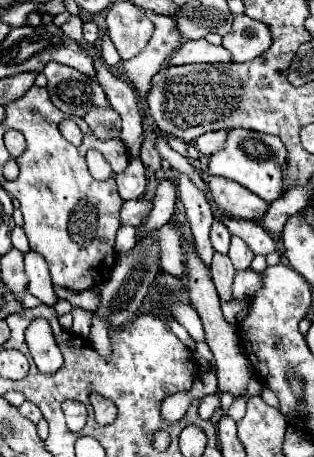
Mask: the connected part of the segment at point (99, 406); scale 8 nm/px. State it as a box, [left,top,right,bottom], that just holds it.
[90,393,118,425]

